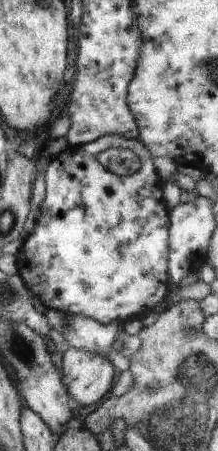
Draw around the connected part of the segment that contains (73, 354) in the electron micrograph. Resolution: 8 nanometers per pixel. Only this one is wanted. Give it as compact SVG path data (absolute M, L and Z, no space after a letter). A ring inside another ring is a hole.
M71 347L62 354L61 371L63 383L77 410L101 404L118 375L107 358Z

